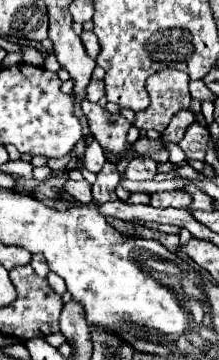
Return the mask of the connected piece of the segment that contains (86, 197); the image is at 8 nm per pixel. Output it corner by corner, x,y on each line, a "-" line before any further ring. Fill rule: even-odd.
81,179
81,181
67,181
65,191
71,193
81,203
89,203
93,199
91,197
91,185
85,179

